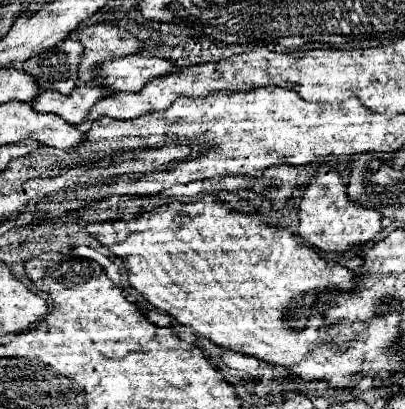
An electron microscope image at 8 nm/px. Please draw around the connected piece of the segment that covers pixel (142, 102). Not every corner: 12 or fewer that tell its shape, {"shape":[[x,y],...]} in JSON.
{"shape":[[174,73],[150,79],[138,93],[112,93],[88,113],[136,119],[164,111],[178,97]]}

